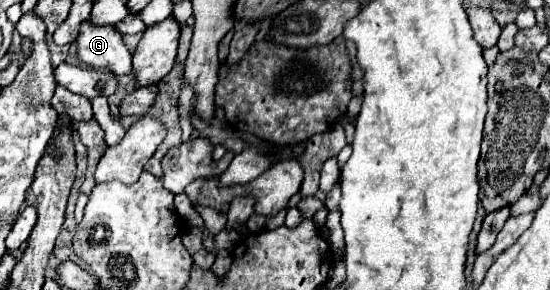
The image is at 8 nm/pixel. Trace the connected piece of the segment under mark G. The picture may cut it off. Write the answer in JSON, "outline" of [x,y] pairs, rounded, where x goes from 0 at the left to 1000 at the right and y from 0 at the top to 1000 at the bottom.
{"outline":[[[156,66],[145,79],[138,155],[142,203],[167,238],[193,238],[207,259],[225,259],[240,231],[225,114],[218,114],[211,86],[171,86]]]}

